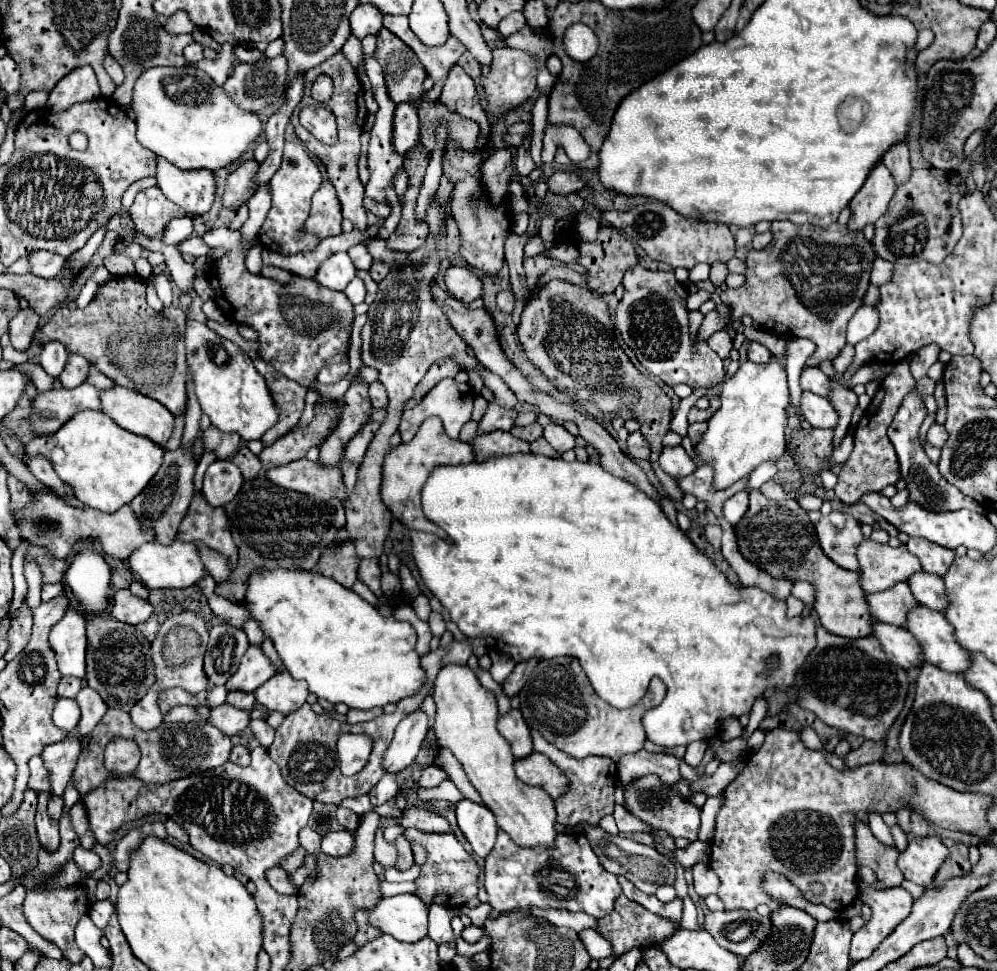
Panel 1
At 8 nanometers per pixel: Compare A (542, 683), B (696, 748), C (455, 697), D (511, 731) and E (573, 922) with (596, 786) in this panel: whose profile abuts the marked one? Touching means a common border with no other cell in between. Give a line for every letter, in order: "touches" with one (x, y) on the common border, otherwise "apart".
A: touches (567, 753)
B: apart
C: touches (555, 810)
D: touches (532, 741)
E: apart

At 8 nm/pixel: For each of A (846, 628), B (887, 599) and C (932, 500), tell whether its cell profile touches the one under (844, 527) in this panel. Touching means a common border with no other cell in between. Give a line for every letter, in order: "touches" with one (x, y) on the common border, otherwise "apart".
A: touches (827, 556)
B: apart
C: apart

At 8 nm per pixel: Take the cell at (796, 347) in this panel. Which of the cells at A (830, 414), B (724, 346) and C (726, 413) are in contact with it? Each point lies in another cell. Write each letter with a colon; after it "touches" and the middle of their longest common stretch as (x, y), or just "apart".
A: touches (800, 406)
B: apart
C: touches (787, 381)

